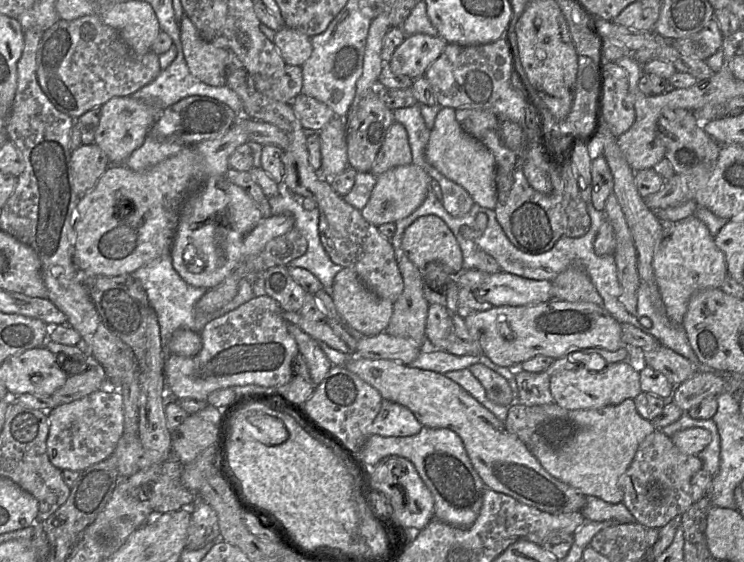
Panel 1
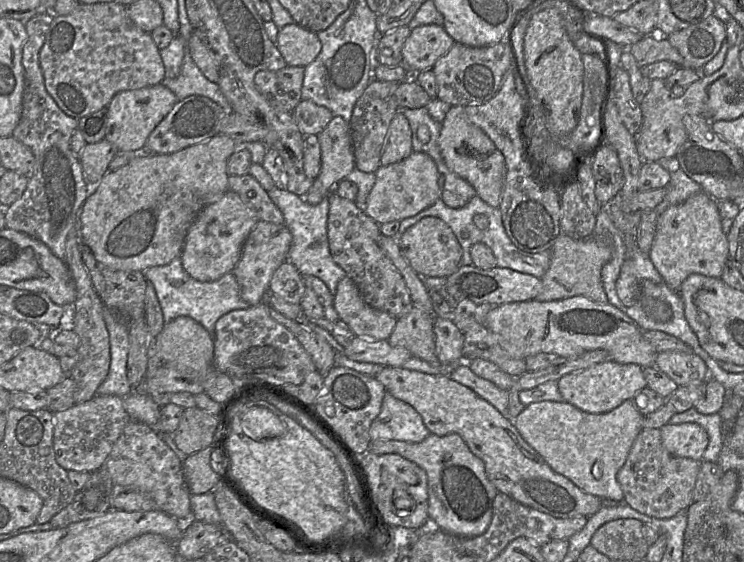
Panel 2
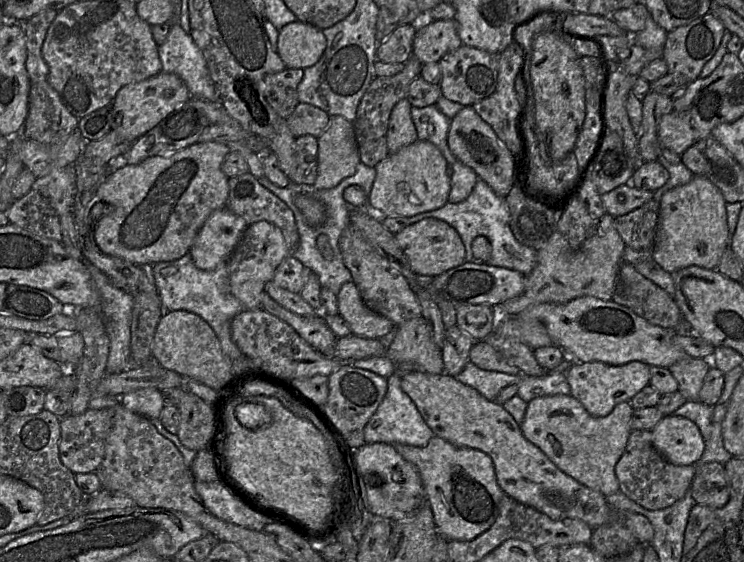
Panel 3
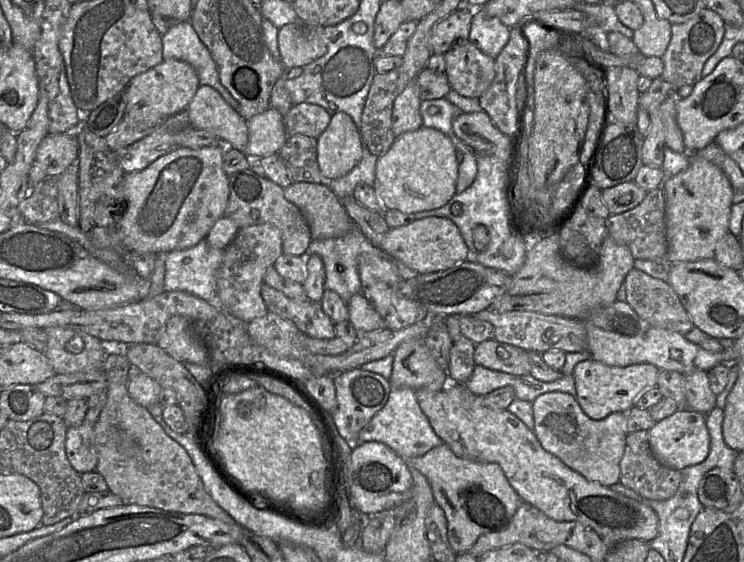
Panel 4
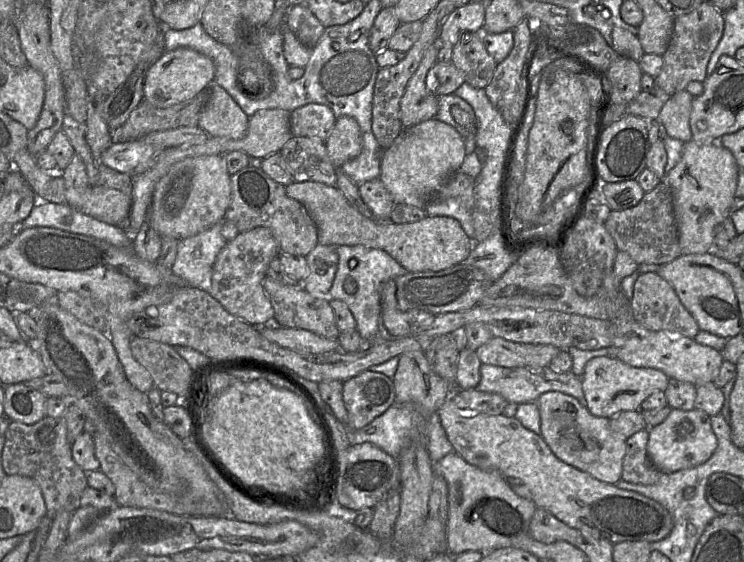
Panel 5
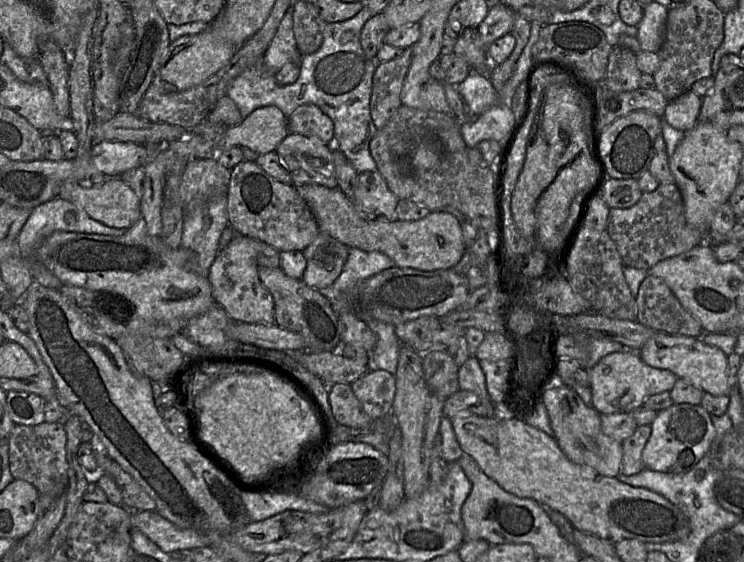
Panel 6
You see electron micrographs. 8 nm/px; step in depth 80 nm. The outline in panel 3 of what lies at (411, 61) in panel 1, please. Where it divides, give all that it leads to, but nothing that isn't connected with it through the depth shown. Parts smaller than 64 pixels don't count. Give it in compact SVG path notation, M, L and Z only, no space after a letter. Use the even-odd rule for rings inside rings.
M454 19L420 20L412 43L412 55L422 65L439 62L444 56L463 45Z

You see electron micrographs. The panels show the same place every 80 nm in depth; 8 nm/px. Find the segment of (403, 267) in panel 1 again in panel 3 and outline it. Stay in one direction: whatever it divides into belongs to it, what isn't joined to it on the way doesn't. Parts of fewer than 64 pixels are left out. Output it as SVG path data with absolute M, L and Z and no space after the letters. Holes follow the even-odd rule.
M422 316L396 326L395 336L387 349L386 357L396 366L412 363L427 374L445 373L441 349L433 342L430 327Z

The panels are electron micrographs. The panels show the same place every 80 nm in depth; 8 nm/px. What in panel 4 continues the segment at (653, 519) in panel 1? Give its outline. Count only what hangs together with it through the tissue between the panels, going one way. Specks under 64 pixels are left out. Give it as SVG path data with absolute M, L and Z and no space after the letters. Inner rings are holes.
M636 431L626 437L623 457L620 460L619 482L644 498L663 501L671 498L679 488L682 479L680 470L662 465L653 455L648 438L648 431Z

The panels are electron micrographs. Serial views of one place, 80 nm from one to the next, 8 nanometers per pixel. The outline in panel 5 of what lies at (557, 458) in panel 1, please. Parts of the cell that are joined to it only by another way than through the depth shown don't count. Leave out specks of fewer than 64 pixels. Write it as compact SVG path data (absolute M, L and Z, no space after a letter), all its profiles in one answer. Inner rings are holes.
M557 391L541 394L537 405L539 435L558 459L608 484L614 485L621 479L626 444L622 436L611 430L610 418L592 415L576 398Z

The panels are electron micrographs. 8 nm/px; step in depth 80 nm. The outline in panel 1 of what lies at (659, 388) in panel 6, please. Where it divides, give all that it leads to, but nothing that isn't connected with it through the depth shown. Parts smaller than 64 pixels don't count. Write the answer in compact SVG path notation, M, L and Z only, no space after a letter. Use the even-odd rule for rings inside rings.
M614 362L601 370L568 370L550 377L550 391L554 403L566 410L593 409L616 405L625 399L634 399L642 390L640 373L635 363Z

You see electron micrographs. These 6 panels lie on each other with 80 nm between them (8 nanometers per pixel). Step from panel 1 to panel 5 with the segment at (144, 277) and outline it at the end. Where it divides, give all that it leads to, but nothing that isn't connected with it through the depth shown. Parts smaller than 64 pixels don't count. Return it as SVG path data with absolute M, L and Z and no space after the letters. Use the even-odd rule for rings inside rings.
M223 222L178 243L173 273L187 285L210 292L213 266L227 241L222 236Z

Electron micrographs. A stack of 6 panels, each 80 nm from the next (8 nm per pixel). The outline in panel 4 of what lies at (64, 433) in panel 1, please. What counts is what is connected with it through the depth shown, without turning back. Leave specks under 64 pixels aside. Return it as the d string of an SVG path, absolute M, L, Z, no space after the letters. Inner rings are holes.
M84 422L78 427L69 427L65 439L67 458L79 474L93 472L98 464L94 444L94 426Z

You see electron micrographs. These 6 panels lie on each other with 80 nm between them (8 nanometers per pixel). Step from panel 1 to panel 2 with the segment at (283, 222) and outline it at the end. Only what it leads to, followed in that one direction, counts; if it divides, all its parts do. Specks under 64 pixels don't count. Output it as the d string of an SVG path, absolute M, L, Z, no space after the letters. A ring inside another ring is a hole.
M259 220L247 236L232 273L238 283L241 298L250 306L266 301L273 273L282 263L288 261L291 240L291 233L285 224L274 224L263 220Z

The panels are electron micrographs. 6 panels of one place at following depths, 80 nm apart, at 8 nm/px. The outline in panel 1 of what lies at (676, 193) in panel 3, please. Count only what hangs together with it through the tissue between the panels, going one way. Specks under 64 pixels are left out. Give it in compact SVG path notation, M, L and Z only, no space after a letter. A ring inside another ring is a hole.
M693 215L665 224L664 237L655 250L652 266L666 313L672 323L680 325L692 295L707 288L721 288L727 276L724 253L715 244L708 227Z

